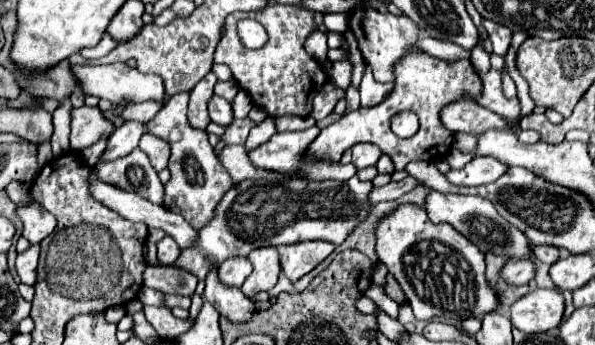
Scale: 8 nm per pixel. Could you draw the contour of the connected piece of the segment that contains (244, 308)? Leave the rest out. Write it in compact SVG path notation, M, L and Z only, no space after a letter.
M217 270L205 278L205 284L203 298L209 300L221 316L227 316L231 322L245 322L255 314L255 304L241 292L241 288L225 286L217 278Z

